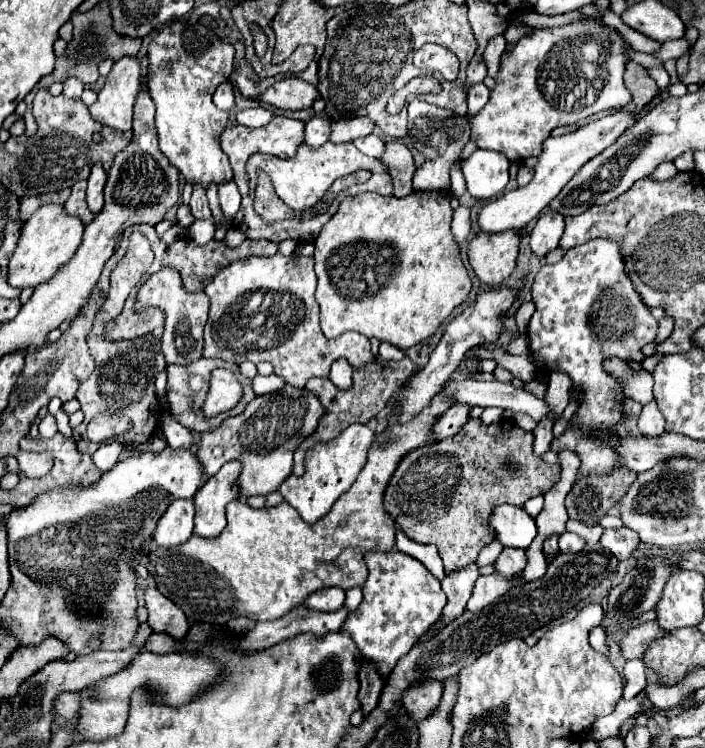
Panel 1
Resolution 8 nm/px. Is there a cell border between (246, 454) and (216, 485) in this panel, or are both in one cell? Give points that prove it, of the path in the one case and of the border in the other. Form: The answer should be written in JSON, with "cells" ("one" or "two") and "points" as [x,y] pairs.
{"cells":"two","points":[[203,482],[217,474],[227,462],[240,462],[242,468],[236,481],[240,499]]}

